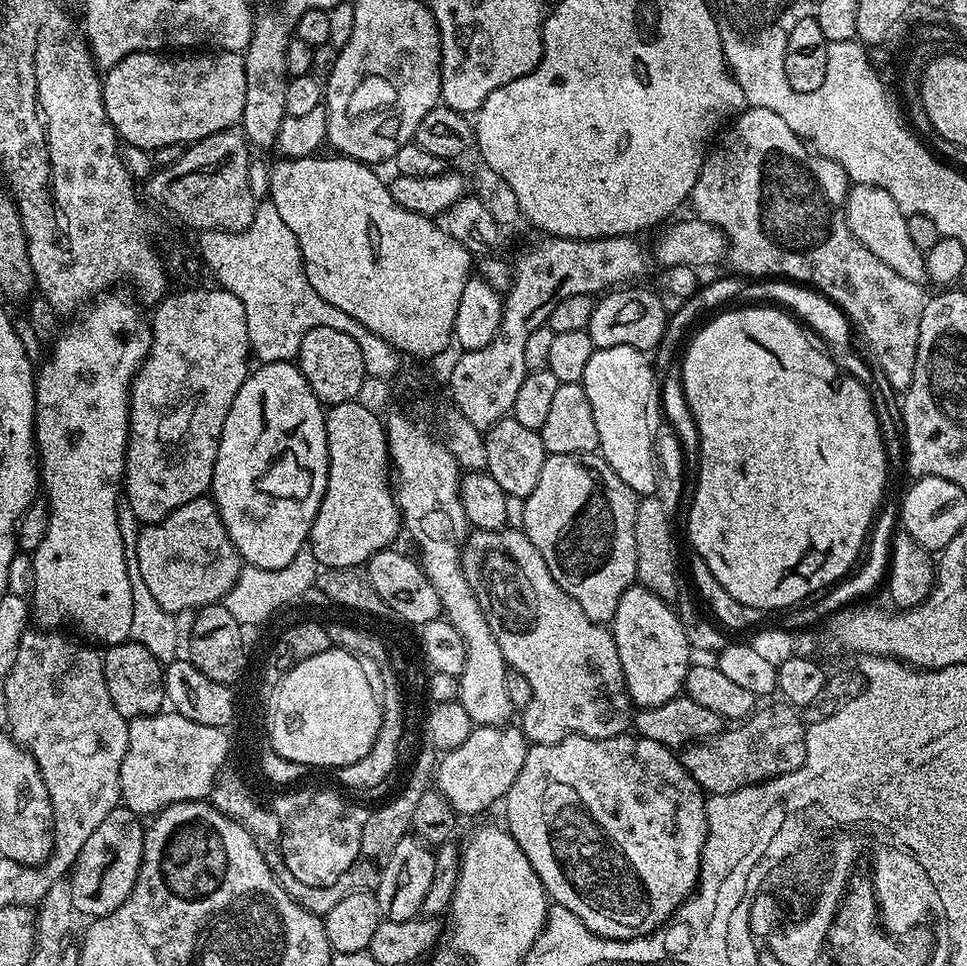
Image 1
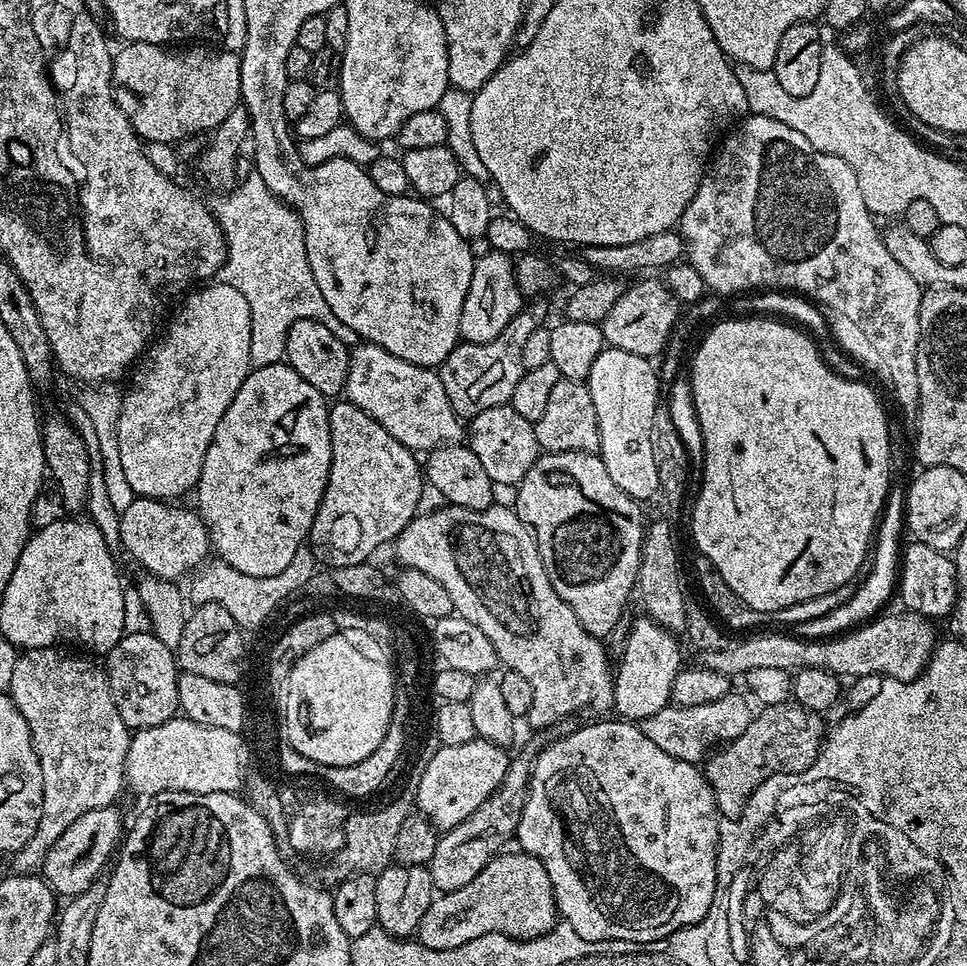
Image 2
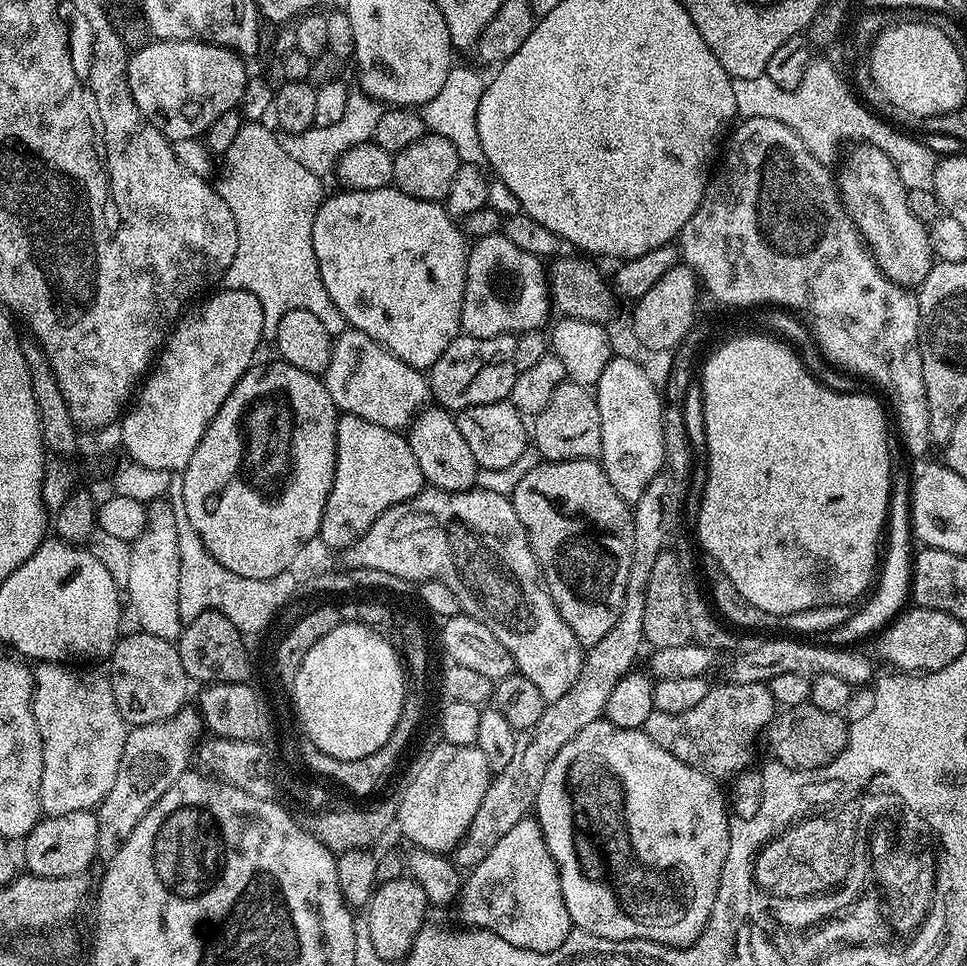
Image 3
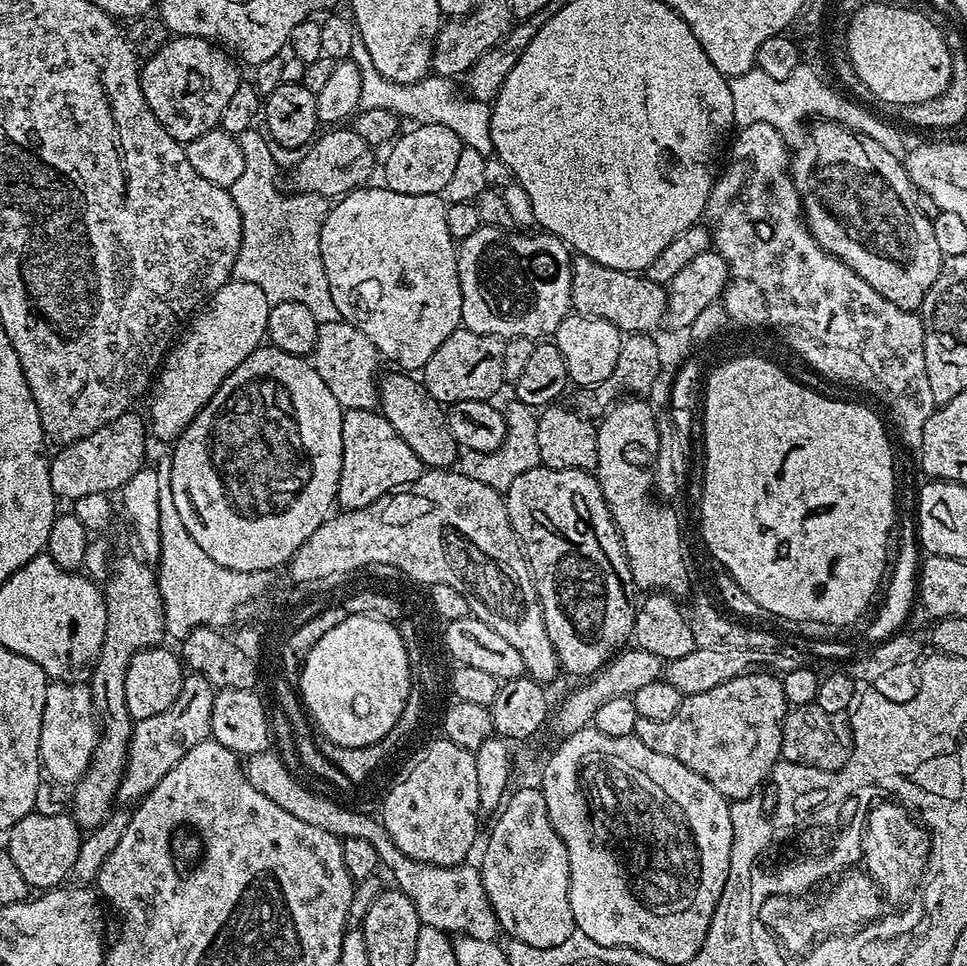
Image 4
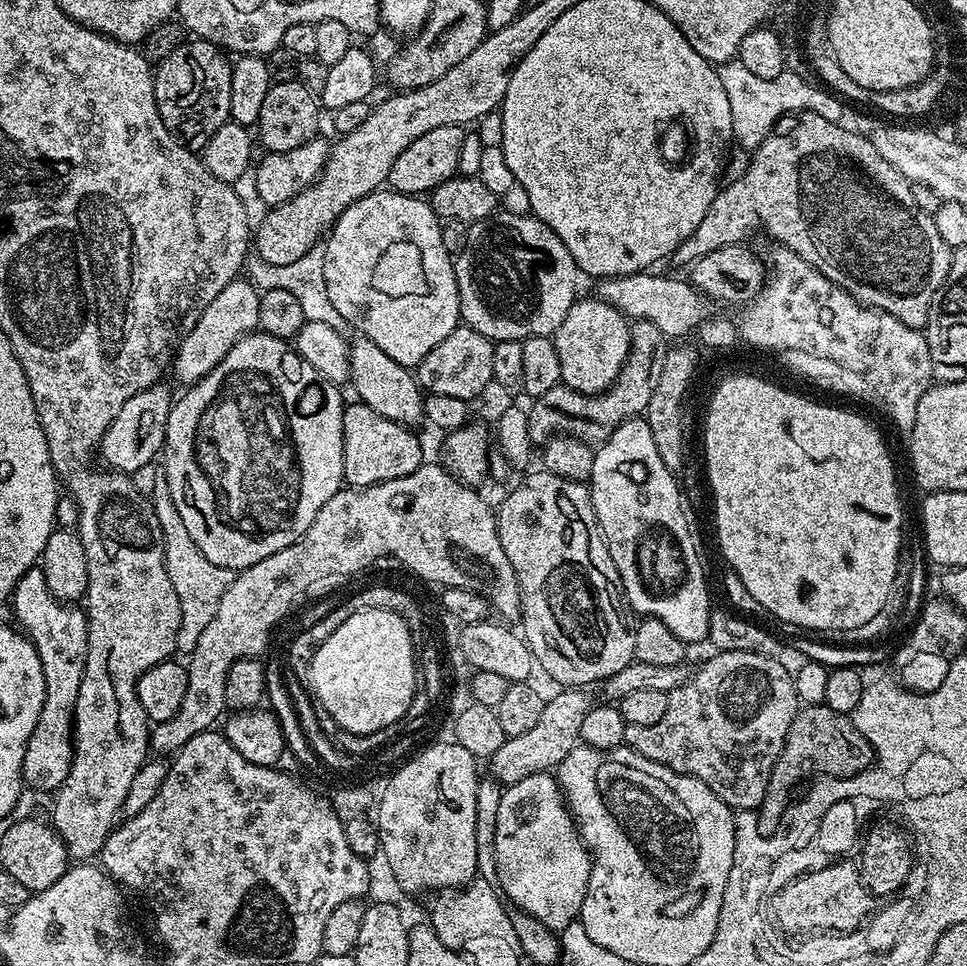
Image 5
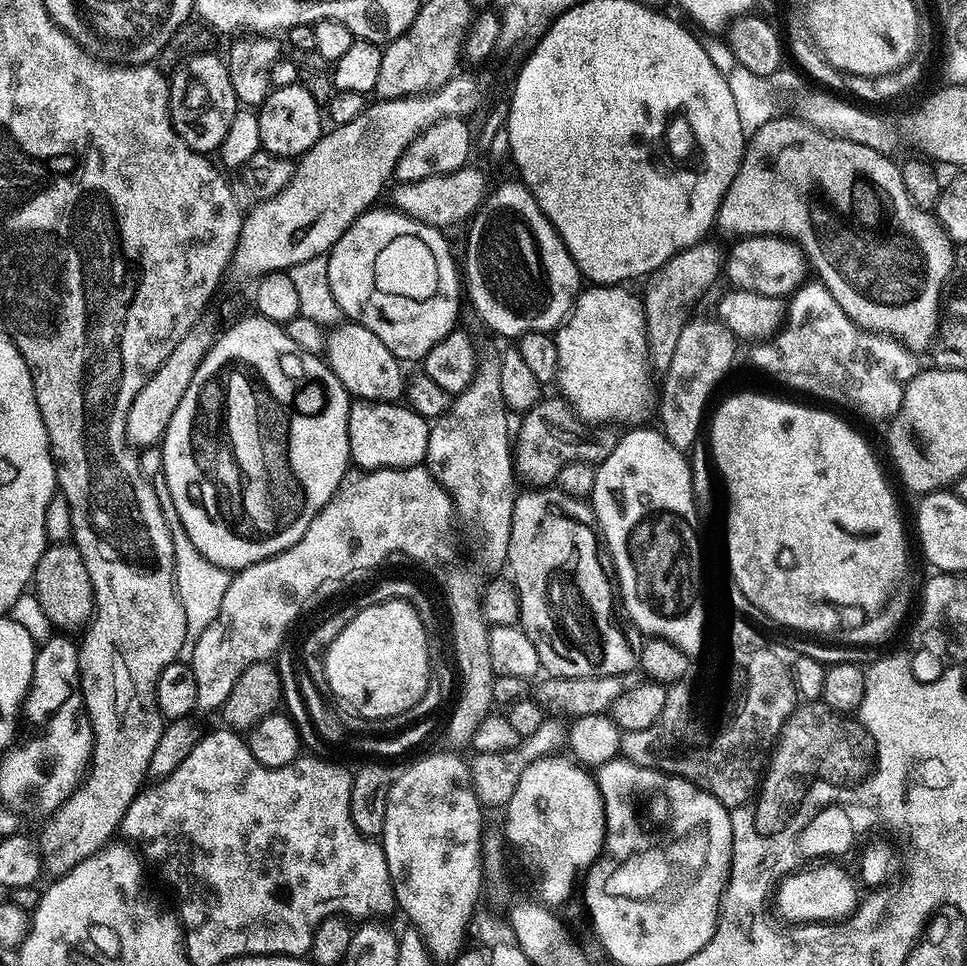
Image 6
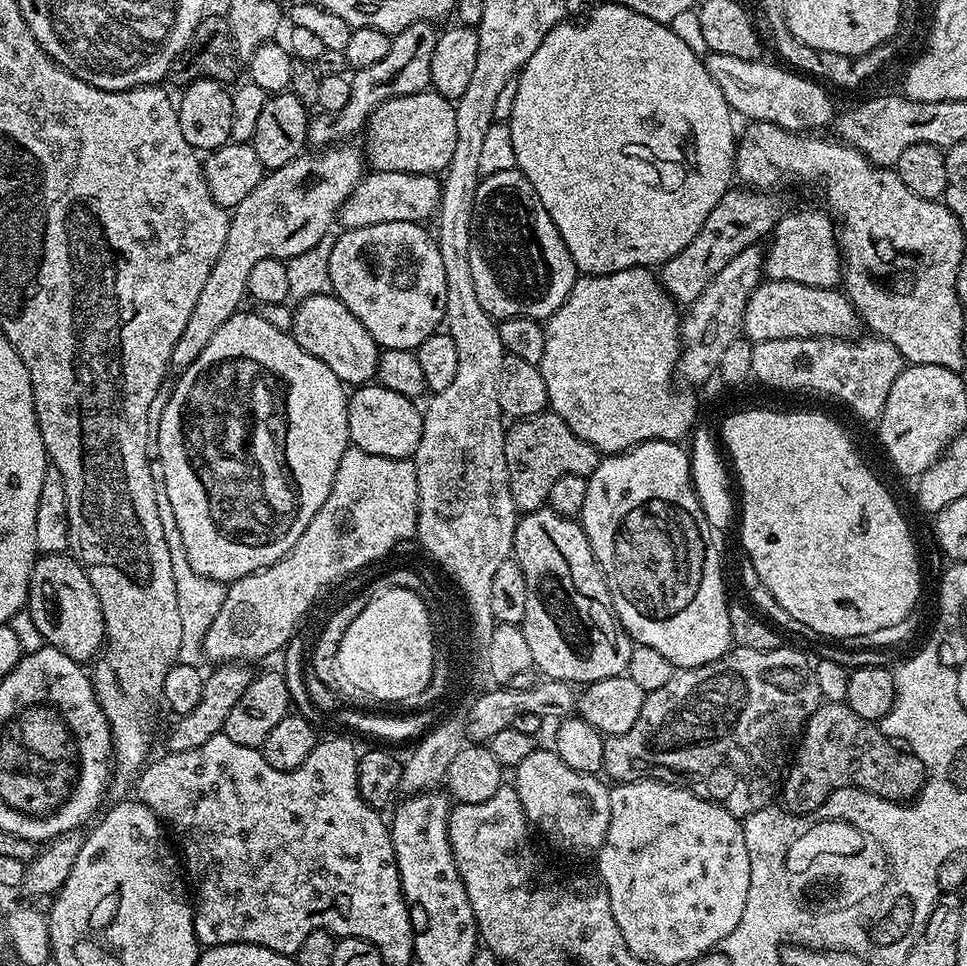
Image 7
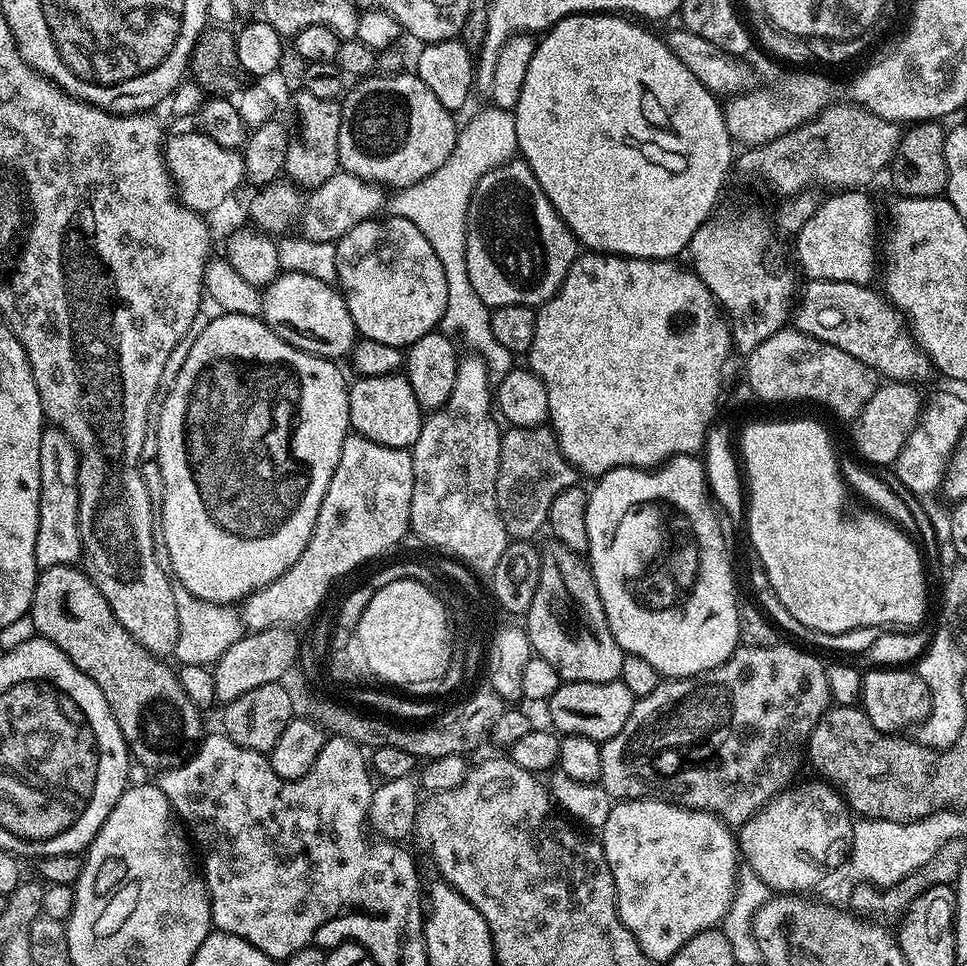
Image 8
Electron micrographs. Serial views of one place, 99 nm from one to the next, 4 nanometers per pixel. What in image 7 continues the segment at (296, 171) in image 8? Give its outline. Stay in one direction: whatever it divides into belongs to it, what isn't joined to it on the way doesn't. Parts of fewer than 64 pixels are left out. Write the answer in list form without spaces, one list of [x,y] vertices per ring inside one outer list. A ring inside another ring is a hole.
[[[418,20],[406,30],[392,36],[392,45],[382,58],[382,62],[374,62],[374,66],[359,69],[351,77],[352,93],[350,102],[337,112],[320,112],[308,121],[308,144],[314,146],[336,146],[352,138],[356,131],[368,123],[368,116],[379,104],[395,96],[409,96],[415,92],[423,92],[431,85],[430,58],[434,58],[434,46],[438,35],[437,29],[427,20]]]

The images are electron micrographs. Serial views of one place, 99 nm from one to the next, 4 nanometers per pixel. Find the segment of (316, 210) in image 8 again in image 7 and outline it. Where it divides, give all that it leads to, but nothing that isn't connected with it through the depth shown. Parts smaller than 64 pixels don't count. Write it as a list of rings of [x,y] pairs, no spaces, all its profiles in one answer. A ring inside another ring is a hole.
[[[369,171],[358,187],[340,207],[339,223],[345,229],[378,226],[382,222],[410,222],[420,224],[431,221],[440,206],[441,181],[427,172]]]

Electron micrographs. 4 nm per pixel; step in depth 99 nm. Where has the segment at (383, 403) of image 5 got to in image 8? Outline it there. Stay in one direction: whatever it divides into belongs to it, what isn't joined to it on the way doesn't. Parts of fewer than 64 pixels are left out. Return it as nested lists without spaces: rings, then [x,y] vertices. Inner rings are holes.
[[[281,272],[263,294],[264,323],[290,346],[333,362],[339,361],[339,356],[347,357],[355,348],[358,333],[354,318],[350,318],[343,295],[333,285],[318,282],[308,274]]]

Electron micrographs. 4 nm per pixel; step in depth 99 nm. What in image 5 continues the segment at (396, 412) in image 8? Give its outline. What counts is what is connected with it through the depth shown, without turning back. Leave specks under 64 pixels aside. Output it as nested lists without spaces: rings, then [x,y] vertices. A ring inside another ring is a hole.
[[[359,402],[349,403],[342,414],[344,435],[344,484],[354,488],[369,488],[406,474],[414,474],[425,463],[424,448],[407,424],[382,418],[378,410]]]

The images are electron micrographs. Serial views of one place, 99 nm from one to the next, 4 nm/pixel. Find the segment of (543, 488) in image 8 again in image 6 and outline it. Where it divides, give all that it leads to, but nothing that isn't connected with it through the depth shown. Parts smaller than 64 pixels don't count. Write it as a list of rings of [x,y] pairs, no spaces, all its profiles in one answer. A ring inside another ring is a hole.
[[[541,399],[539,404],[519,417],[520,429],[515,429],[512,450],[512,470],[521,485],[539,490],[555,481],[558,470],[567,464],[592,464],[604,459],[606,448],[595,444],[588,436],[575,432],[578,420],[563,399]]]

